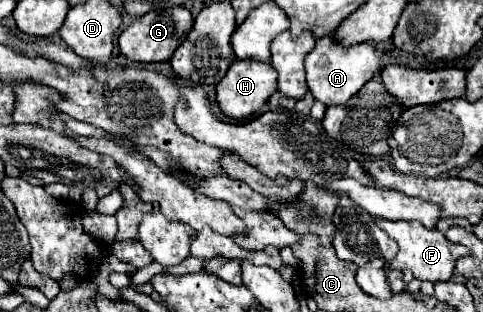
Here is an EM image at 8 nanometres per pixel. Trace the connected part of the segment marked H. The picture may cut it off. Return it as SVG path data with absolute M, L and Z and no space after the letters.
M236 59L236 61L232 61L232 67L224 75L224 79L216 85L216 101L224 115L228 115L232 119L244 119L244 117L260 111L262 105L268 101L268 97L274 91L276 91L276 71L272 71L270 63Z

